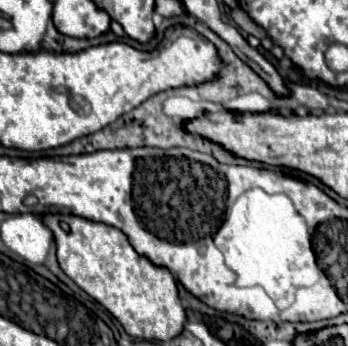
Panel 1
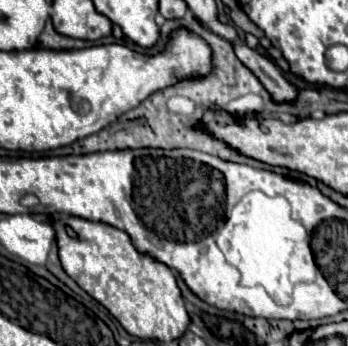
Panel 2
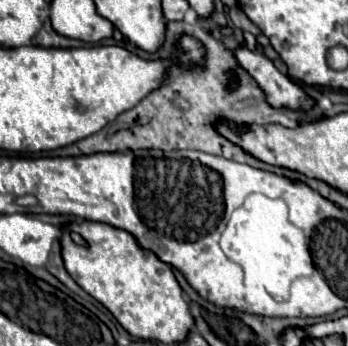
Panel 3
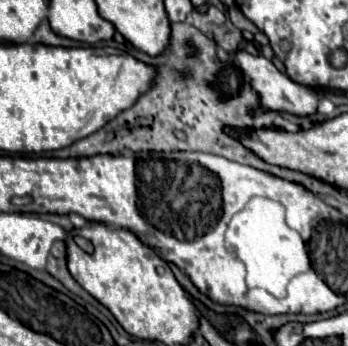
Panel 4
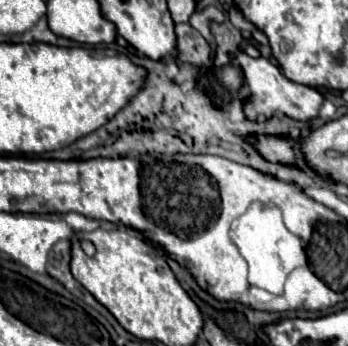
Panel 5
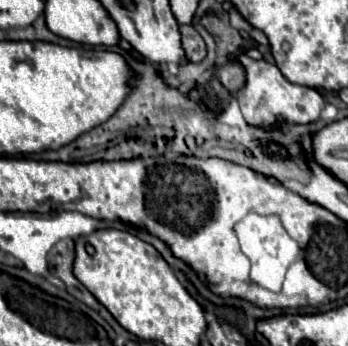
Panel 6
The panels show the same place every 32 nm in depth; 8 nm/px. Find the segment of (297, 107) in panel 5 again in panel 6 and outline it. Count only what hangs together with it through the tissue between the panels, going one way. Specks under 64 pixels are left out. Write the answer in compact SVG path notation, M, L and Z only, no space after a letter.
M240 54L238 62L244 66L244 72L246 72L246 86L244 86L244 92L238 96L238 102L248 124L270 126L274 124L276 116L282 116L286 122L292 122L292 124L308 124L320 118L320 110L324 108L324 98L320 96L318 90L288 82L278 70L278 66L266 62L264 58L252 60L246 54Z

